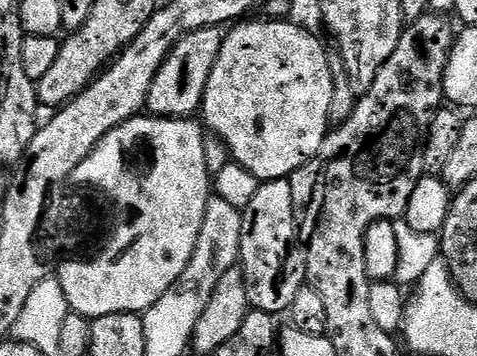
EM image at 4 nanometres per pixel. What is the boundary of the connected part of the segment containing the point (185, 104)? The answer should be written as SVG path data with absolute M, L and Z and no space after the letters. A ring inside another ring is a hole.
M218 26L190 32L164 58L162 68L150 84L150 96L146 107L149 115L157 118L186 118L195 115L204 100L206 80L218 60L218 52L224 43L225 31Z

